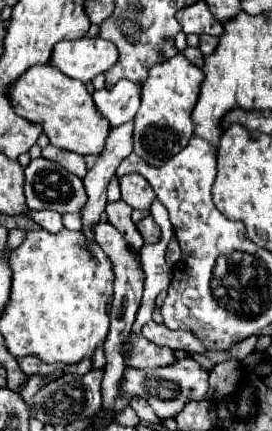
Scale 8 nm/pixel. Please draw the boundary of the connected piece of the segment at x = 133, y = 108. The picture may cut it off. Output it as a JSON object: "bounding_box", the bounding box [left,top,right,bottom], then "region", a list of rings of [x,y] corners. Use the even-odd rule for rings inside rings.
{"bounding_box":[91,78,141,128],"region":[[[125,78],[119,80],[111,90],[103,88],[91,94],[93,102],[97,106],[97,112],[109,122],[111,128],[117,128],[129,120],[139,110],[139,98],[141,98],[141,86],[127,82]]]}

